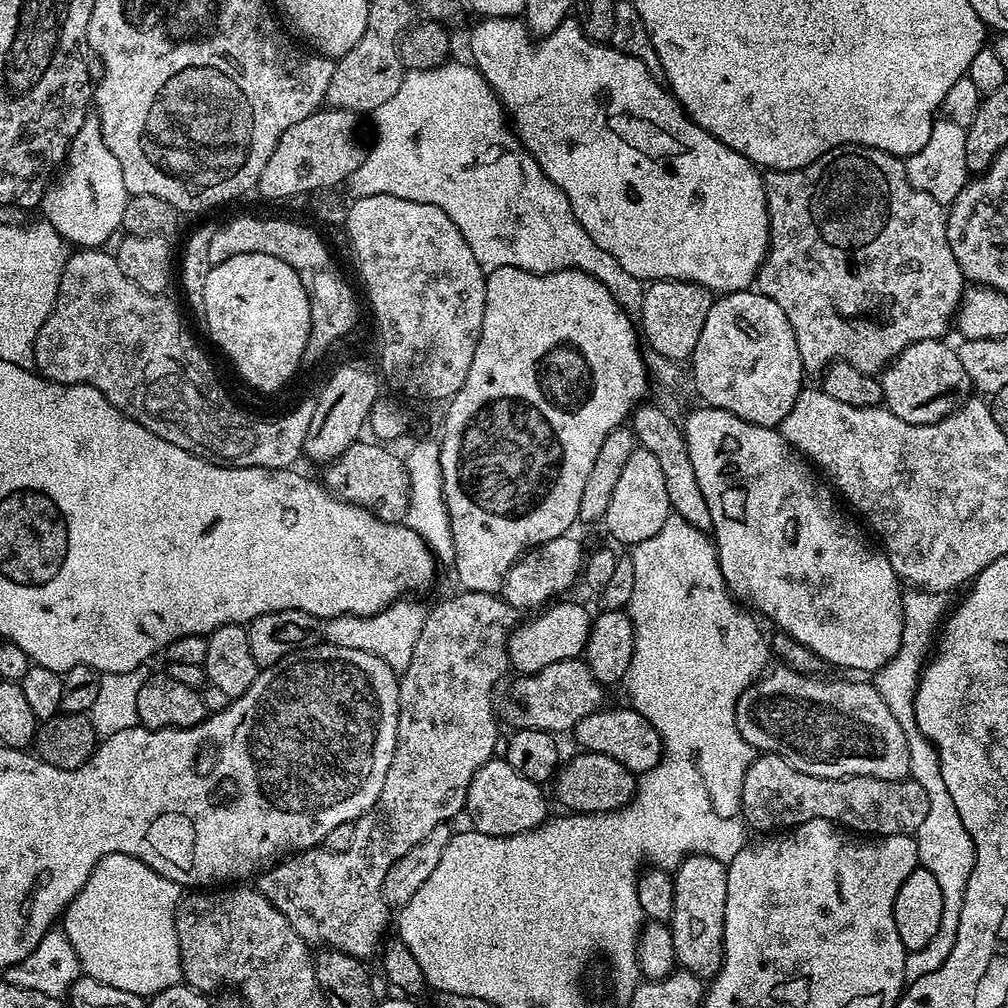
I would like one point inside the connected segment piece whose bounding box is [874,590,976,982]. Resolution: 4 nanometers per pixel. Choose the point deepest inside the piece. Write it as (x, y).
(945, 848)

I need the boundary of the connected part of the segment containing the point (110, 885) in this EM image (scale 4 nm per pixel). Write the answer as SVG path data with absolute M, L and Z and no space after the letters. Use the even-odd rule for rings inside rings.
M111 852L99 860L90 878L86 878L86 886L71 900L62 917L64 933L78 954L81 973L106 982L106 986L114 986L114 990L126 990L145 998L158 994L158 990L166 990L166 986L181 983L184 975L176 933L176 906L181 899L181 885L158 874L128 852Z

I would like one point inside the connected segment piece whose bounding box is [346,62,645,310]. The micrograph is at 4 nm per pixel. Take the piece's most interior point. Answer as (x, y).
(441, 140)

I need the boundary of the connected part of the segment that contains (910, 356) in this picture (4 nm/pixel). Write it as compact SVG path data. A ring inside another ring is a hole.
M943 339L914 342L902 350L879 377L884 391L883 407L902 418L902 422L937 424L955 412L973 391L966 370L962 370L959 351L944 343L948 342Z

